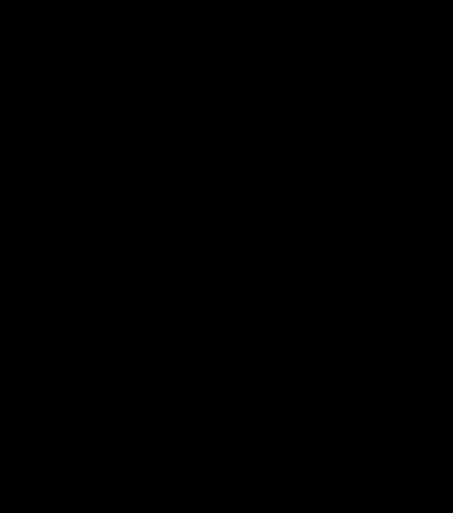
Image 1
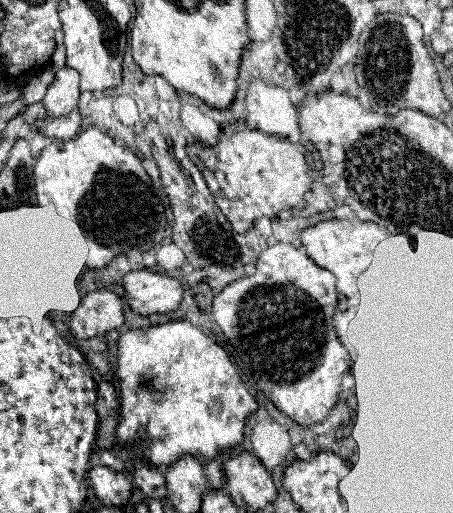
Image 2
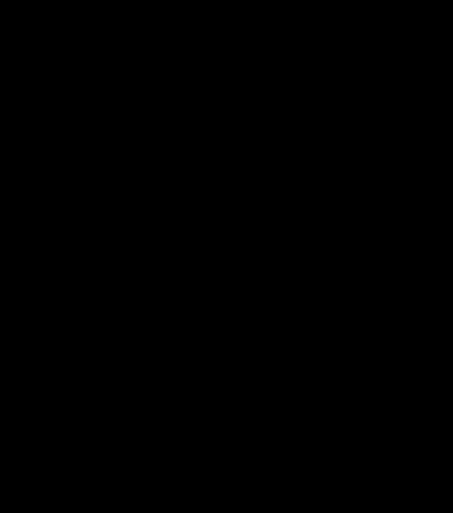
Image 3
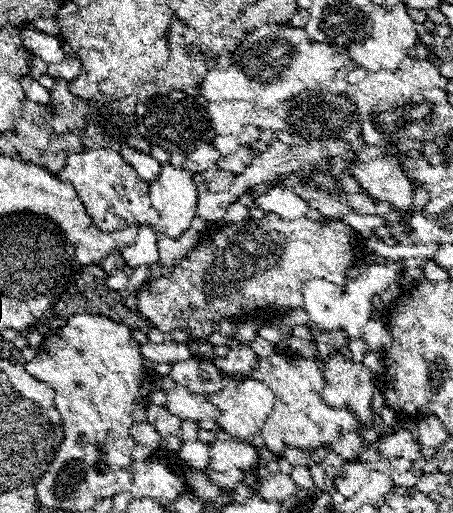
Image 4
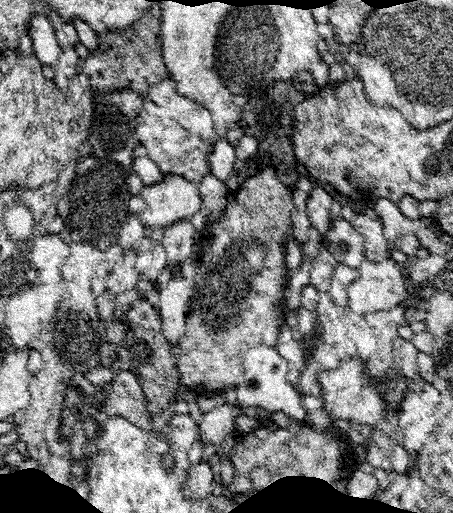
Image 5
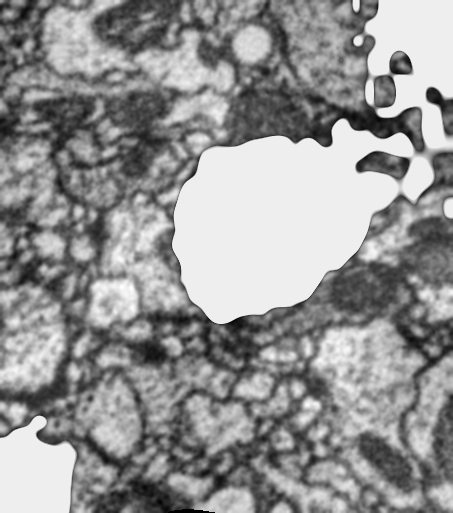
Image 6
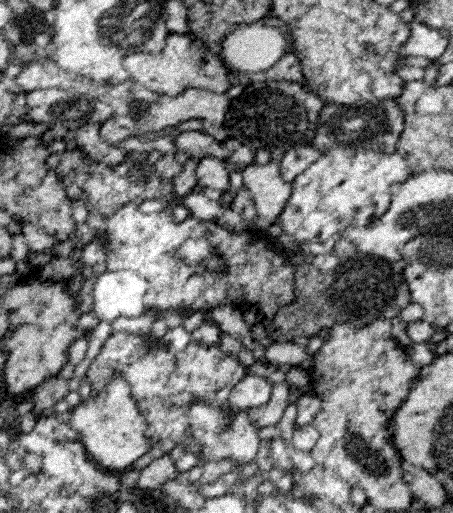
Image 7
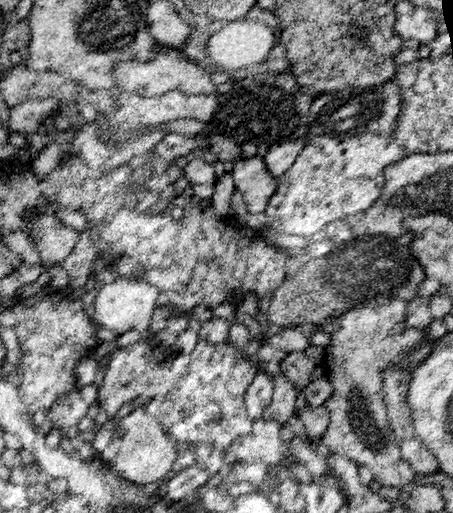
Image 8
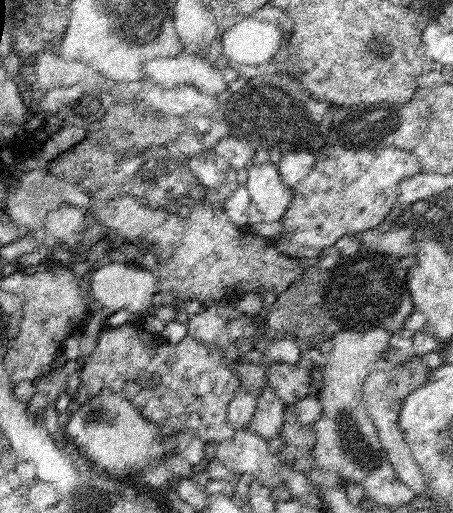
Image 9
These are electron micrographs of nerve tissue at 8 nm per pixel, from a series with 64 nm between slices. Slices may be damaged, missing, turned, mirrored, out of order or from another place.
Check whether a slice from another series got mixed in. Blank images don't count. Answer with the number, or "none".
2

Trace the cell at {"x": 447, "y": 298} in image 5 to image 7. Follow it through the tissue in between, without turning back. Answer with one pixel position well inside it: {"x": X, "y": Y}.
{"x": 189, "y": 498}

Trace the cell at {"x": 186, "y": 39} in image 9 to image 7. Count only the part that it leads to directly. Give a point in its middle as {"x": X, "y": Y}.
{"x": 176, "y": 16}

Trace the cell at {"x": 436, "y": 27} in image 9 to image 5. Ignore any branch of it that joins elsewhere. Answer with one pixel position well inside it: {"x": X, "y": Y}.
{"x": 46, "y": 44}

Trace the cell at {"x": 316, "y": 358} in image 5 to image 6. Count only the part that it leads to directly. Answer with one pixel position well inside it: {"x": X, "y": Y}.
{"x": 161, "y": 383}

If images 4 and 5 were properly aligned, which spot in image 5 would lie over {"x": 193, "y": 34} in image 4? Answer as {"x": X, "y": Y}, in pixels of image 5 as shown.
{"x": 3, "y": 217}

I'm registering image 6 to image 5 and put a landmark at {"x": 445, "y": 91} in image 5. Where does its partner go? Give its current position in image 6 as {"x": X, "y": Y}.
{"x": 442, "y": 449}

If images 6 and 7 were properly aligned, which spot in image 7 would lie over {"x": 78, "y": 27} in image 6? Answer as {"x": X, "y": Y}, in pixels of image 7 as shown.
{"x": 80, "y": 25}

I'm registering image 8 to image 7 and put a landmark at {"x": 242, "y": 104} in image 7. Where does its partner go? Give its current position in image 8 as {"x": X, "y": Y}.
{"x": 231, "y": 102}

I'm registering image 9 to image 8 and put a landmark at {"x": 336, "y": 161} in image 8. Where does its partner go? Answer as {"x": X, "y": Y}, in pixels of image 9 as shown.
{"x": 351, "y": 173}

